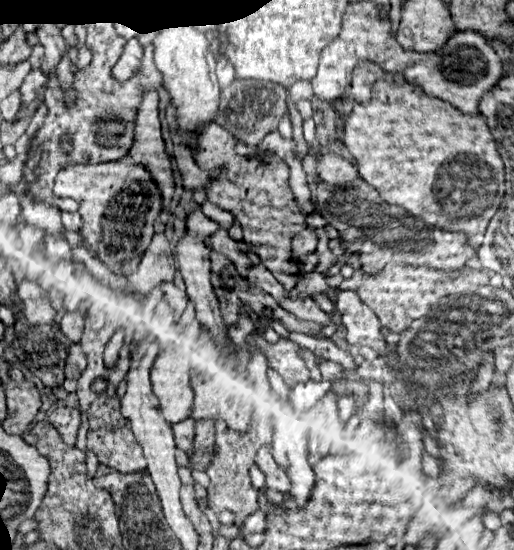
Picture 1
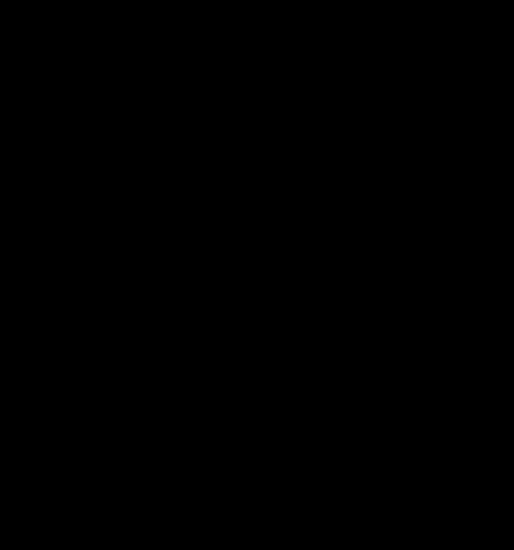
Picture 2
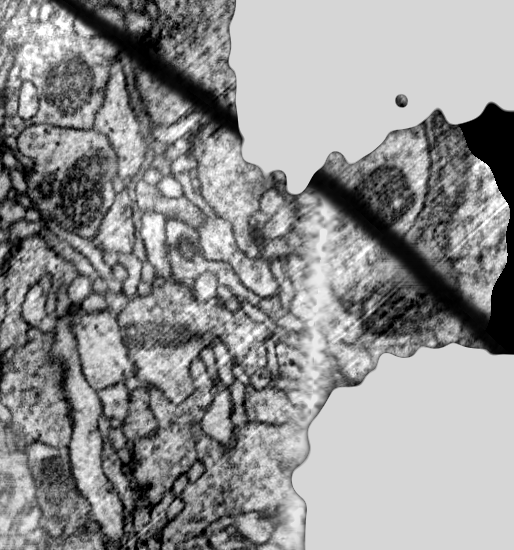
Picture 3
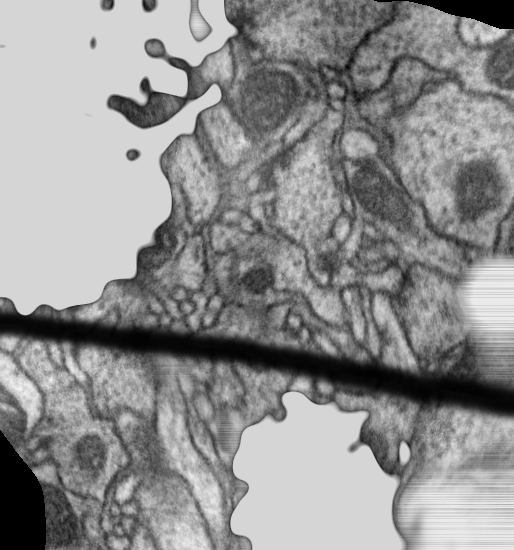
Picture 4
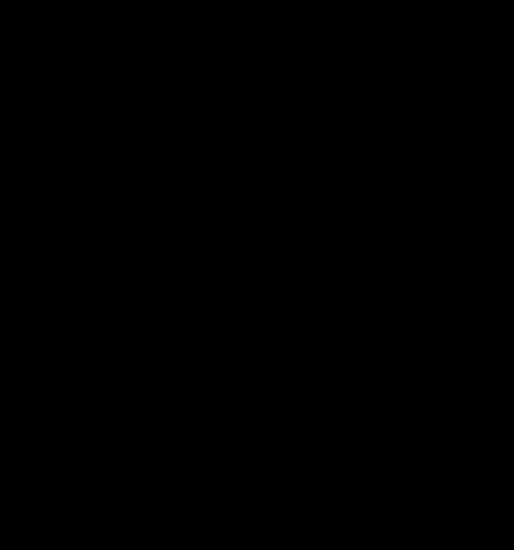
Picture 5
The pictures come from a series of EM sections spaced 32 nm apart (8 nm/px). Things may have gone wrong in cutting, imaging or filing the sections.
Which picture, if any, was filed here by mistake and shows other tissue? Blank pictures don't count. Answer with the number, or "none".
none

